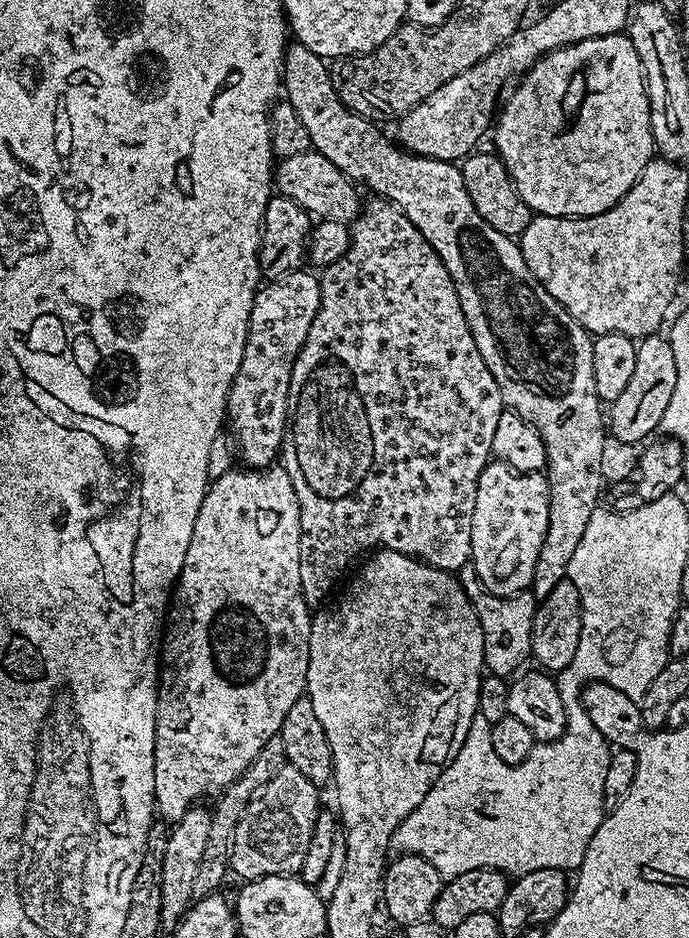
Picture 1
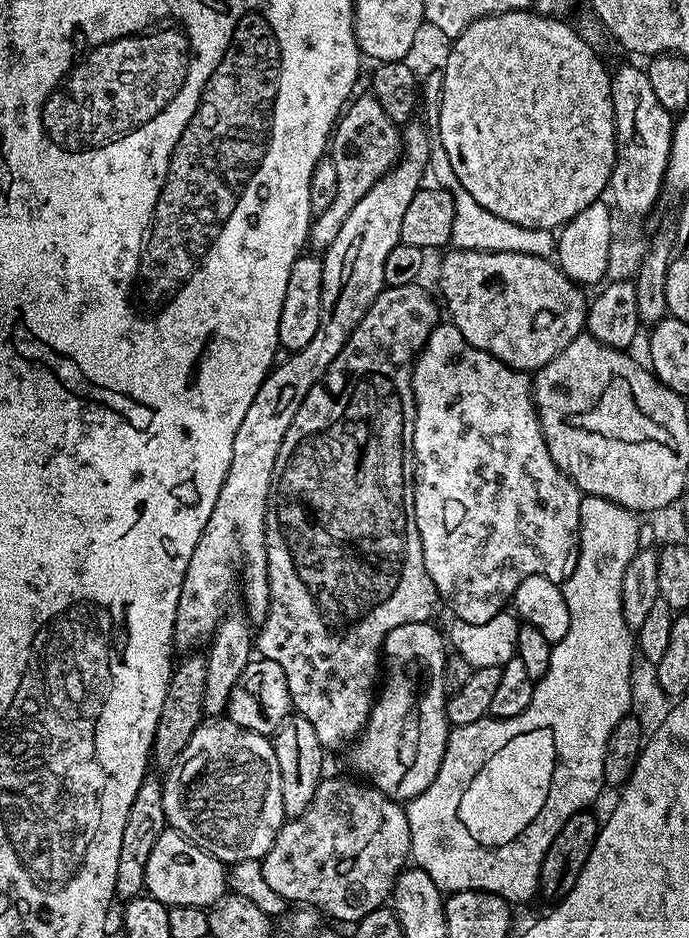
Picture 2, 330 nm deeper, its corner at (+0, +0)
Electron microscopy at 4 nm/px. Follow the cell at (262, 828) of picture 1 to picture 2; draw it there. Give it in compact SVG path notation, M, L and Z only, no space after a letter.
M208 718L194 730L184 756L187 759L179 766L169 767L168 777L165 775L162 780L162 802L167 827L179 832L203 852L224 861L225 865L233 866L246 859L263 861L286 822L282 810L282 778L278 774L275 743L269 737L238 726L233 720Z

